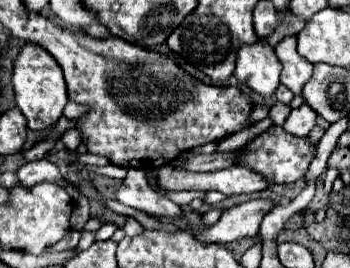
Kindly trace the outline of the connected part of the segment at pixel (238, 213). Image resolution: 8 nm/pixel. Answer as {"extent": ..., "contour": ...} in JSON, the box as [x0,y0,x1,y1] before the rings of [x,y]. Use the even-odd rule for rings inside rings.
{"extent":[194,199,274,245],"contour":[[[252,199],[252,201],[240,203],[236,207],[224,209],[218,223],[214,223],[212,227],[208,227],[200,233],[194,233],[194,237],[198,241],[202,241],[202,245],[210,245],[210,243],[224,245],[224,243],[230,243],[240,237],[256,237],[258,229],[260,229],[260,221],[270,207],[274,207],[272,201]]]}

